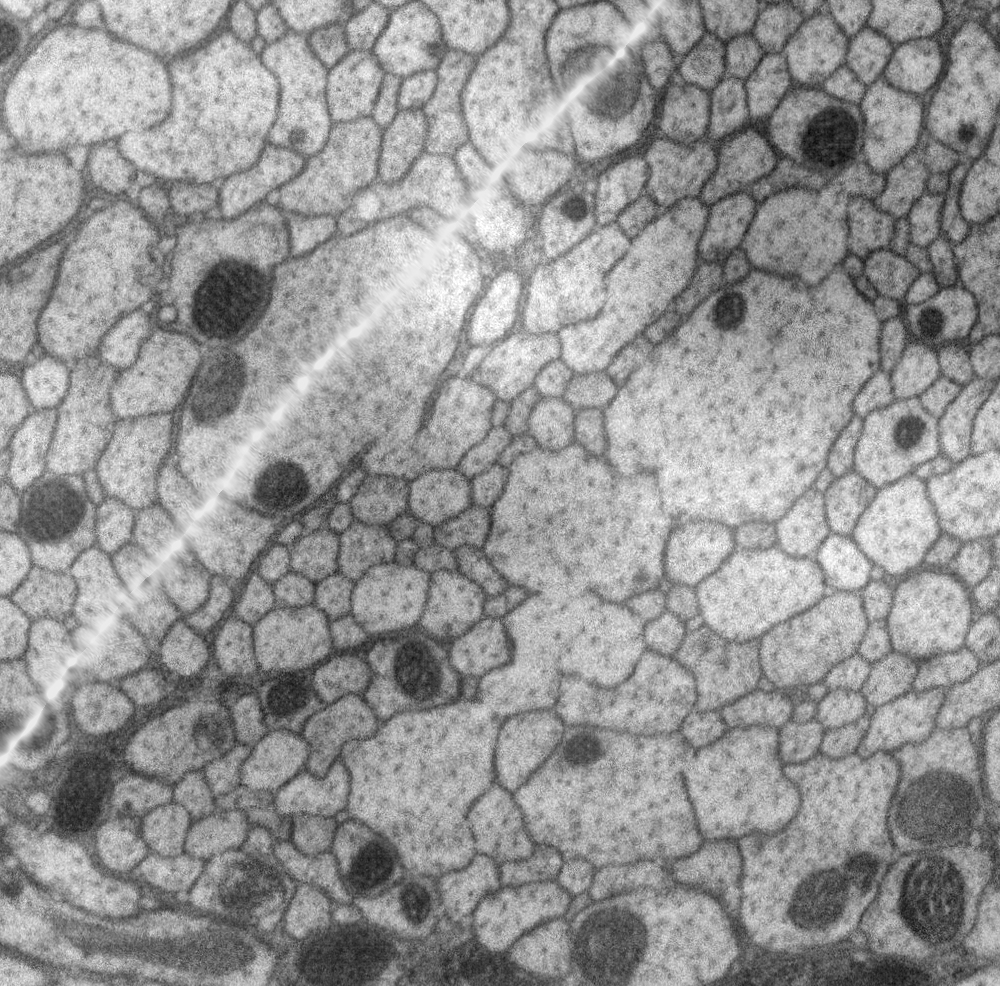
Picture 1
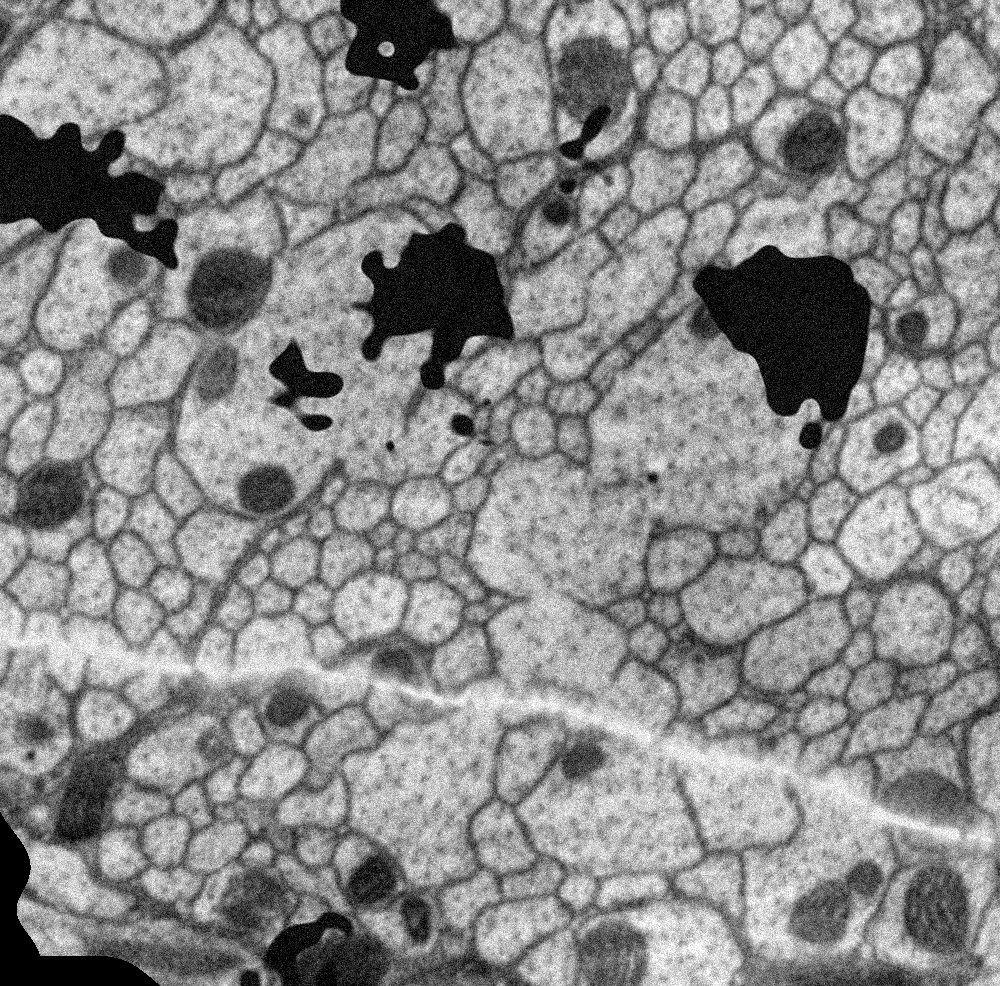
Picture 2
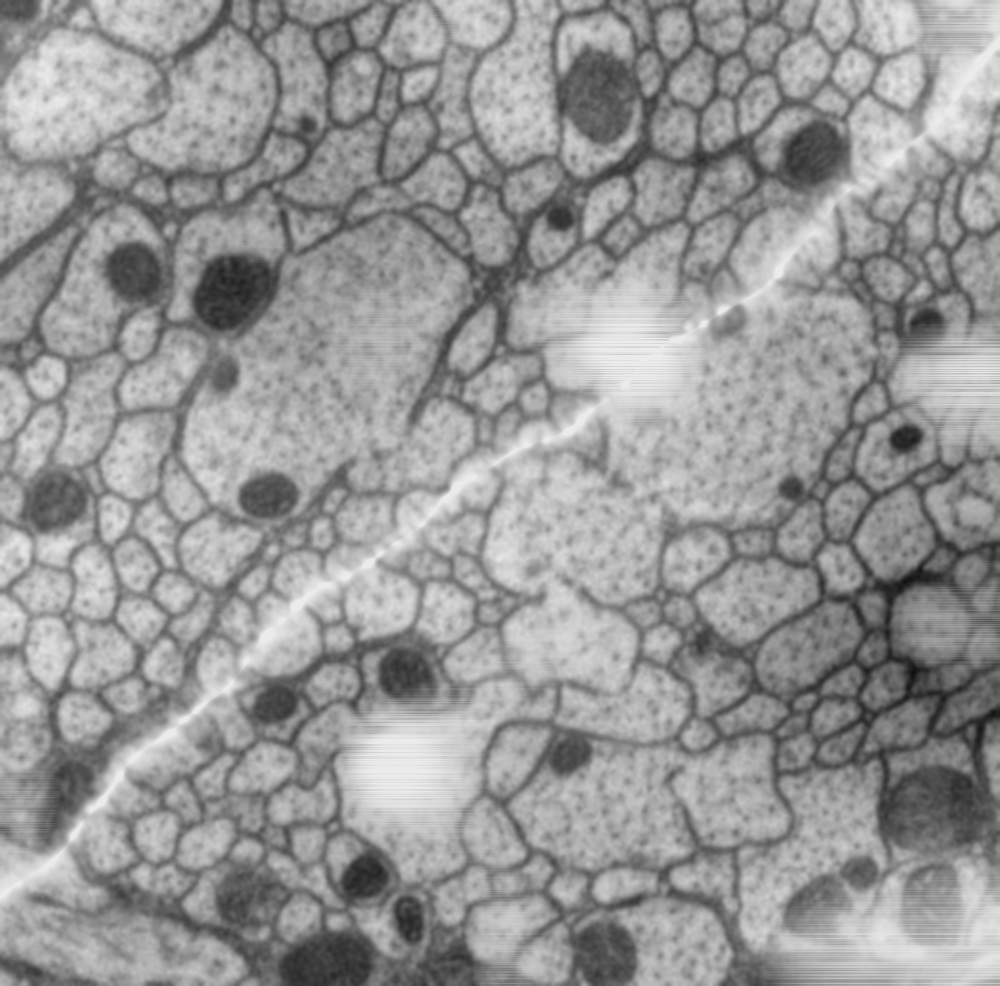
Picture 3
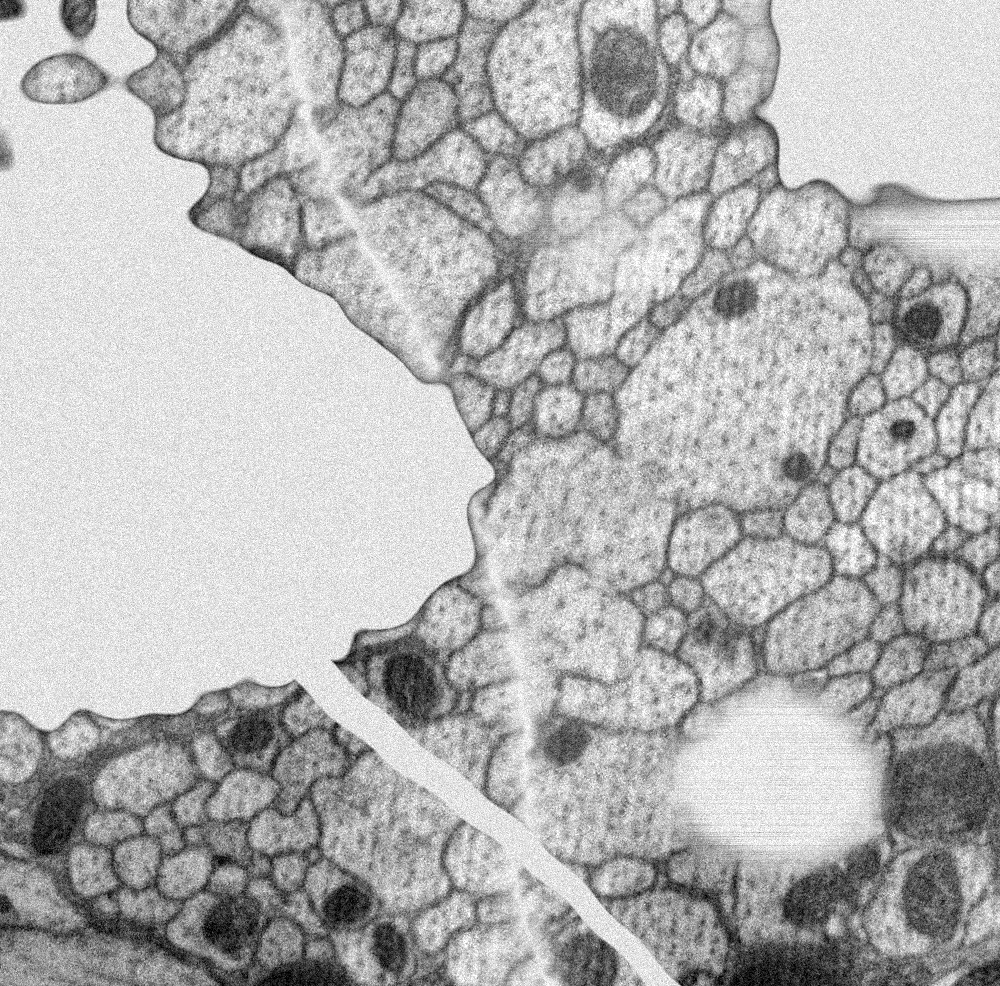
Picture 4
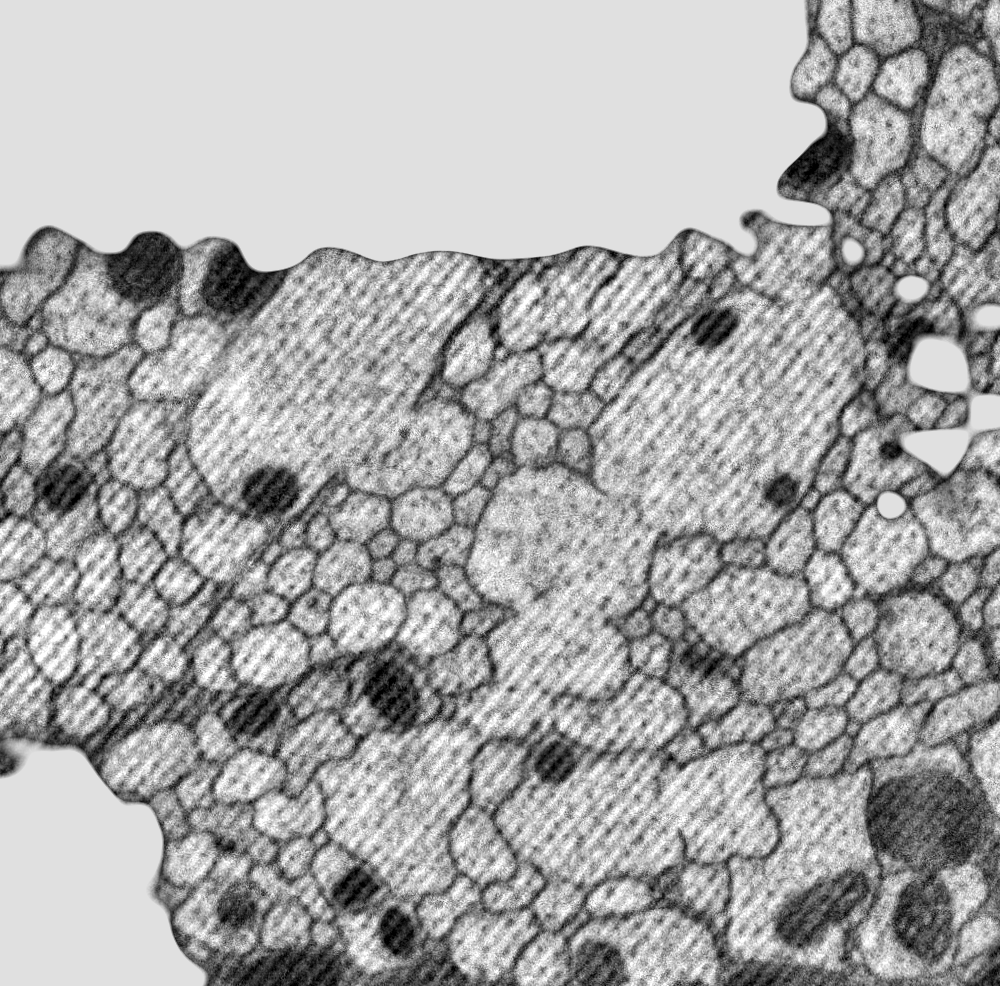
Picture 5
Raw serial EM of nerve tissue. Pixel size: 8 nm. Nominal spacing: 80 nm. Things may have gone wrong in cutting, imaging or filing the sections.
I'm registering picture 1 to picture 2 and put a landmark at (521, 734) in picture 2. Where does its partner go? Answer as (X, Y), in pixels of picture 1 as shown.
(516, 726)

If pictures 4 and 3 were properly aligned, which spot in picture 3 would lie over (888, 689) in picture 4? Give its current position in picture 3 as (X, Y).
(873, 715)

